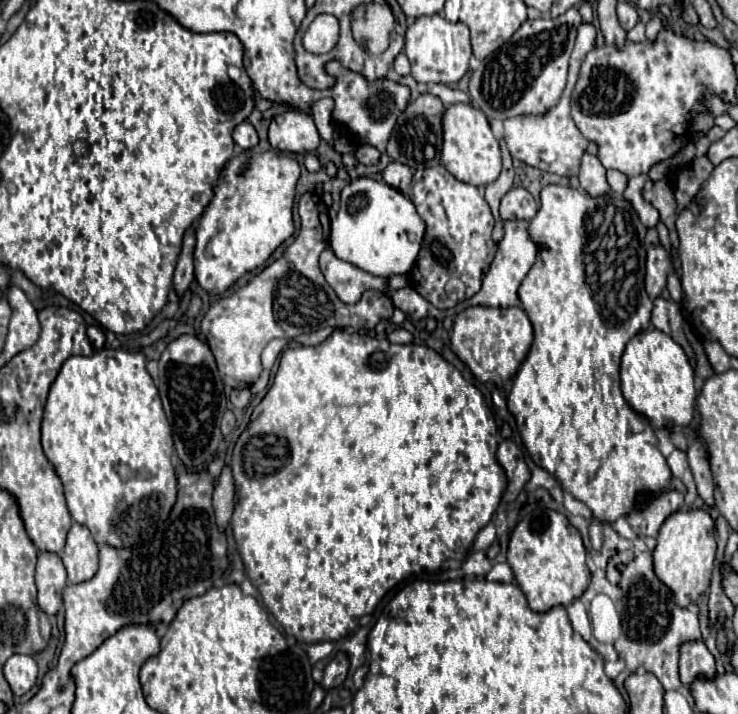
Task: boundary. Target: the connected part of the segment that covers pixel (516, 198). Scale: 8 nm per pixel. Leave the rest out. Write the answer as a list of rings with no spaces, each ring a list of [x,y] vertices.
[[[511,188],[501,200],[501,220],[531,220],[535,212],[537,204],[525,188]]]

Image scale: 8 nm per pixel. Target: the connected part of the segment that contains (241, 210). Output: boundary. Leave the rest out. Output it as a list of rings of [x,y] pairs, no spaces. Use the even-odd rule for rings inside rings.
[[[237,152],[221,170],[213,198],[195,226],[195,280],[209,294],[223,294],[247,272],[257,270],[293,236],[295,186],[301,176],[297,160],[281,152]]]

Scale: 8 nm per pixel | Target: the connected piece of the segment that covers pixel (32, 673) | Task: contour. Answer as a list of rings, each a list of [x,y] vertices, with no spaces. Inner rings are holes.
[[[15,654],[5,664],[5,680],[9,682],[15,696],[27,694],[37,680],[37,662],[33,656]]]

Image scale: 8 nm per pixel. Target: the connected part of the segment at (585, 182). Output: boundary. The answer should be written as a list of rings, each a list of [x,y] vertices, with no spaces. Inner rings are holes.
[[[585,154],[581,158],[581,166],[579,166],[579,184],[591,194],[591,196],[601,196],[609,190],[609,184],[605,180],[605,168],[599,162],[597,156],[589,156]]]

